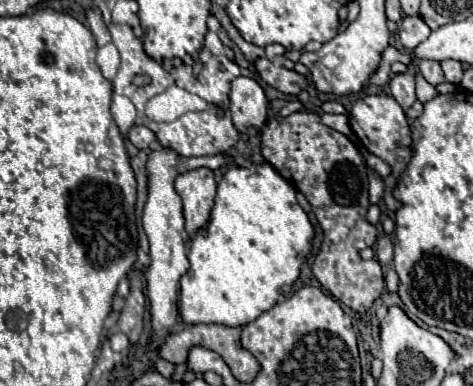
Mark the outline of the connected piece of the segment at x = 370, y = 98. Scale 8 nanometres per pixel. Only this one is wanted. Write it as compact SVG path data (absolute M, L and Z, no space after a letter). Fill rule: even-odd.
M385 93L367 95L367 97L361 97L355 101L355 105L349 113L349 125L369 151L373 155L381 157L391 167L391 175L382 178L385 183L383 201L389 211L397 211L401 207L401 203L397 199L393 199L391 191L397 185L397 175L401 175L401 167L405 167L405 159L409 159L409 121L407 121L405 111L391 95L385 95Z

